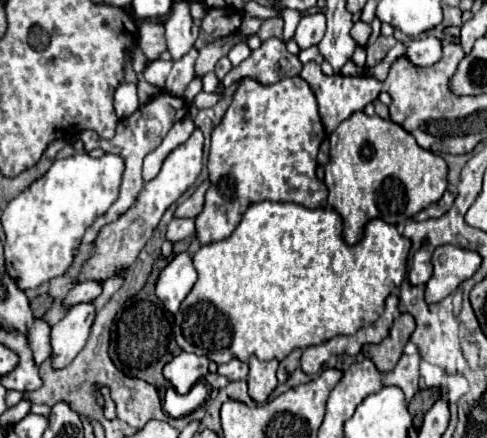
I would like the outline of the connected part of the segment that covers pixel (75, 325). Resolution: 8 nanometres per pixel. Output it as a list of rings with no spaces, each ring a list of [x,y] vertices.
[[[93,304],[71,308],[63,320],[51,328],[51,368],[65,368],[85,346],[95,318]]]

